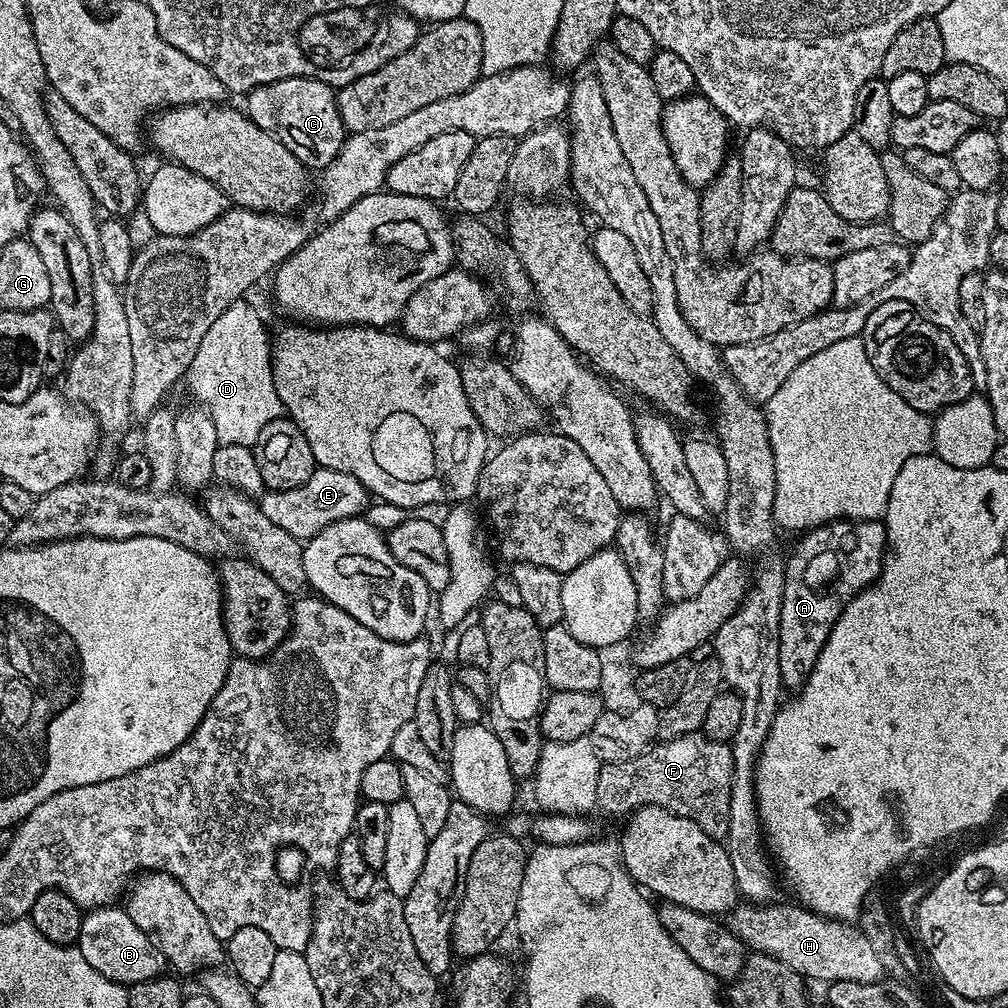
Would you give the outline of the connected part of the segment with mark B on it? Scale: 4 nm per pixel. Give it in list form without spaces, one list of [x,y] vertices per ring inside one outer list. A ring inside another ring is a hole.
[[[105,906],[85,911],[80,918],[78,947],[82,958],[106,978],[125,986],[146,982],[165,971],[166,961],[160,947],[151,940],[130,918],[127,910],[120,906]]]

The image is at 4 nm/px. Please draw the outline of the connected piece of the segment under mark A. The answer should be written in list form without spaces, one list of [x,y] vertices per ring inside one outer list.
[[[832,520],[807,529],[784,564],[778,666],[785,689],[798,690],[814,670],[834,622],[863,588],[876,582],[884,565],[888,535],[880,520]]]

